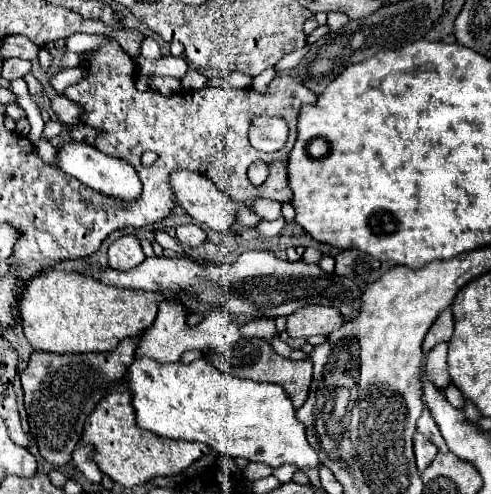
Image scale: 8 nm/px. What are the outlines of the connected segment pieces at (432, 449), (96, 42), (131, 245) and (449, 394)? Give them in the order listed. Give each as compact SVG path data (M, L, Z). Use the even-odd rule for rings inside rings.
M416 432L414 434L414 454L416 454L418 472L422 474L432 464L434 456L438 454L438 448L428 438L424 438L420 432Z
M72 34L66 38L66 50L86 52L86 50L98 48L104 42L106 42L106 36L102 36L102 34Z
M122 236L114 240L108 248L108 264L114 270L132 270L144 260L144 252L140 248L140 242L134 236Z
M452 383L448 384L446 388L443 389L446 392L446 397L448 401L455 407L462 410L465 409L465 401L461 391L454 386Z

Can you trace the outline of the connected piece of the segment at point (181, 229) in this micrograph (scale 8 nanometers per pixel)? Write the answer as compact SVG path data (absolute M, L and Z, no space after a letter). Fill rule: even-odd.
M196 224L178 226L178 228L176 228L176 238L178 238L178 242L180 242L184 248L198 248L198 246L202 246L202 244L208 240L206 232L204 232L200 226L196 226Z

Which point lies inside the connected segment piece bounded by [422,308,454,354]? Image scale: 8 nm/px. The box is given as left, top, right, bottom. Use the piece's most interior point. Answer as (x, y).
(441, 330)

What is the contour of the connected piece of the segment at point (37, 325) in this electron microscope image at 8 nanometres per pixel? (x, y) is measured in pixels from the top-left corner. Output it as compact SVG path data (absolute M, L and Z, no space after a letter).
M46 268L34 276L18 298L20 326L36 350L50 354L88 354L108 352L128 336L140 336L152 326L158 302L164 297L156 292L114 290L96 280L76 276L74 272Z

